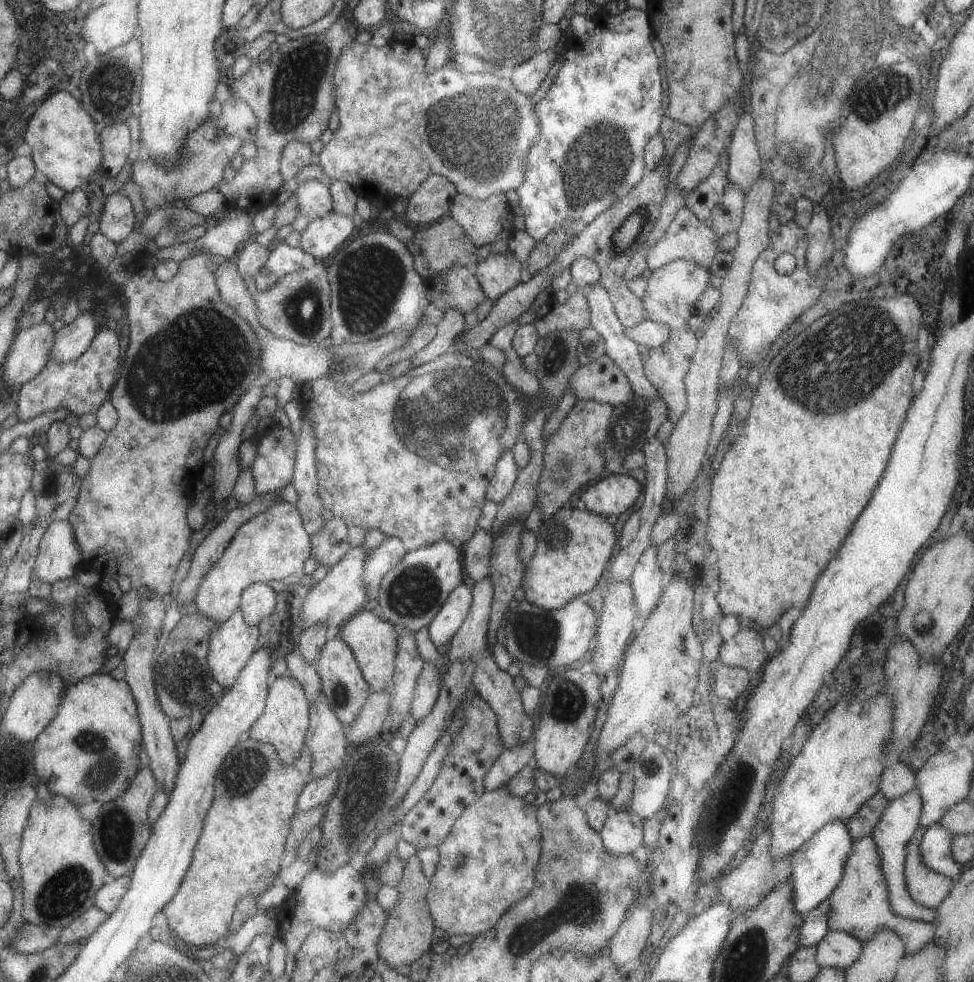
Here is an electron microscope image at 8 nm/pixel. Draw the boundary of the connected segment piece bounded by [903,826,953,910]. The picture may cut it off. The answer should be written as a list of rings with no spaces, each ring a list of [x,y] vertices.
[[[919,826],[907,844],[907,858],[905,858],[905,872],[903,872],[905,890],[913,902],[925,906],[927,910],[935,910],[951,892],[953,880],[923,866],[919,858],[919,840],[923,832],[925,828]]]

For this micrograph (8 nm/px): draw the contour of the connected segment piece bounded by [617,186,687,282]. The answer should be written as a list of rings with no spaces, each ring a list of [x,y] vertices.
[[[673,186],[667,188],[667,192],[665,192],[665,196],[663,196],[663,202],[661,202],[659,216],[657,216],[657,220],[655,220],[655,224],[653,224],[653,228],[651,228],[651,232],[649,232],[649,236],[647,236],[647,240],[645,240],[645,244],[643,244],[641,254],[635,254],[635,256],[629,260],[629,264],[625,266],[625,272],[623,272],[621,276],[617,276],[619,280],[623,280],[623,282],[633,280],[633,278],[641,276],[641,274],[647,270],[647,262],[645,262],[647,250],[665,234],[665,230],[669,228],[671,220],[673,220],[675,214],[677,214],[677,210],[681,210],[681,208],[685,206],[685,198],[687,198],[687,194],[677,192]]]

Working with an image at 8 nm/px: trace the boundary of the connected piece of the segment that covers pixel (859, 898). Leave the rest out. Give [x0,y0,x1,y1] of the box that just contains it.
[827,836,933,956]

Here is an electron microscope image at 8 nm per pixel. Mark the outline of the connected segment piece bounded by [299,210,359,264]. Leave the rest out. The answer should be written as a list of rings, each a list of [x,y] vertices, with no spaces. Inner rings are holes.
[[[331,210],[323,218],[311,220],[301,230],[299,248],[303,252],[309,252],[317,262],[325,264],[339,246],[357,234],[357,230],[359,228],[355,228],[351,216],[343,216]]]

